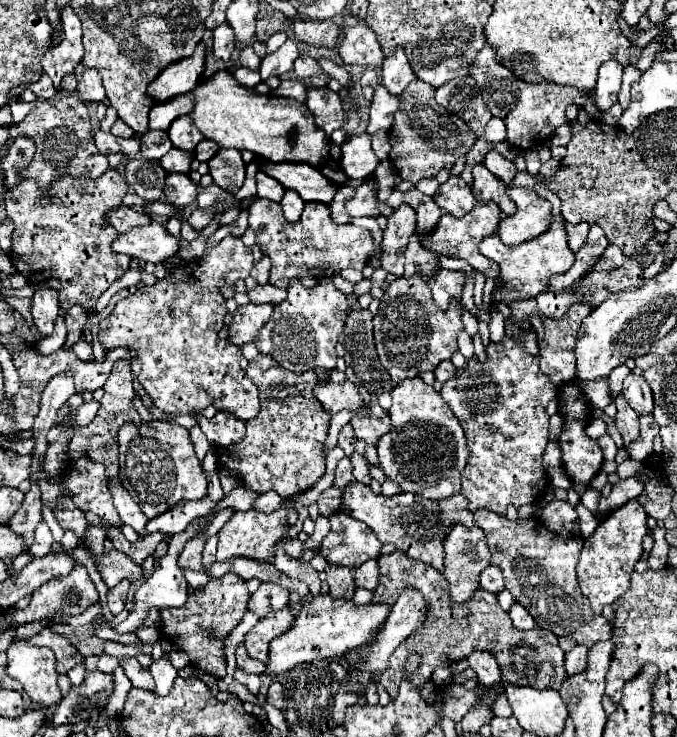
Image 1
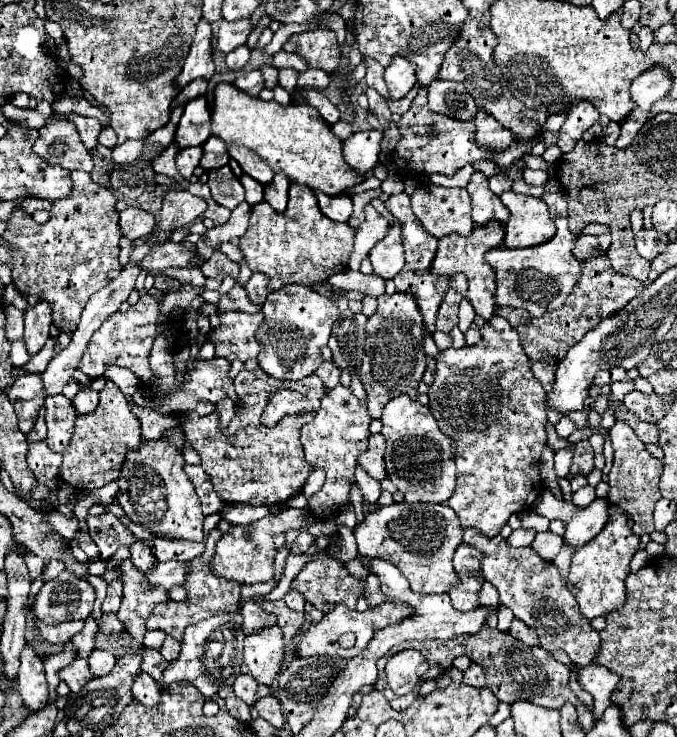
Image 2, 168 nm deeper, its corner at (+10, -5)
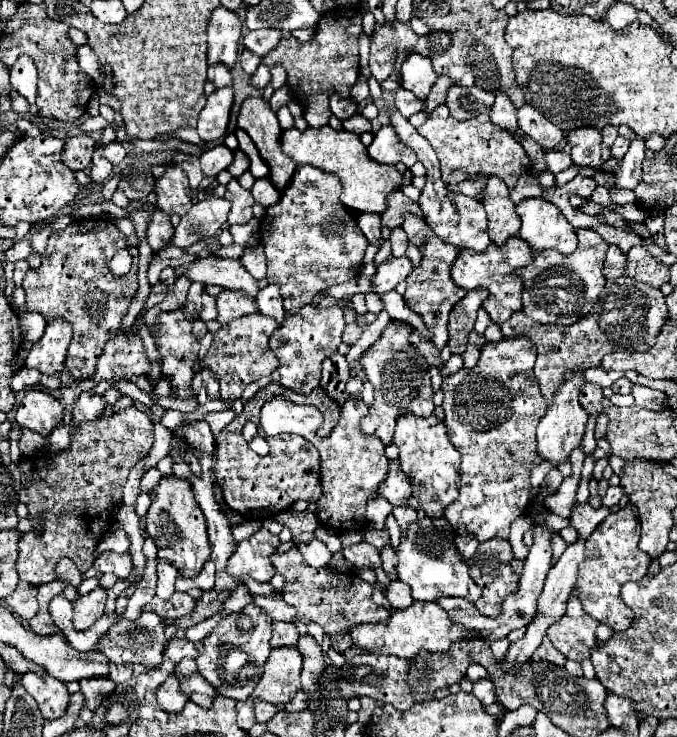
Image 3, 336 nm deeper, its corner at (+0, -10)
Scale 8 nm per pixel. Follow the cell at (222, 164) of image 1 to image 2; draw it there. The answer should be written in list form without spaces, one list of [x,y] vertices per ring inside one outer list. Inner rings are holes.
[[[228,165],[208,171],[208,187],[212,191],[212,199],[222,207],[234,209],[244,201],[244,187]]]

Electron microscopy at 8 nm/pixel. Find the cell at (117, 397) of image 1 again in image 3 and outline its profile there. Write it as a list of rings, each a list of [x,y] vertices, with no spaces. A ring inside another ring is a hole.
[[[126,408],[108,418],[82,424],[82,432],[74,436],[74,444],[62,452],[54,464],[44,464],[42,454],[34,458],[32,476],[36,482],[24,486],[20,502],[30,508],[30,516],[44,516],[44,520],[34,530],[22,534],[16,562],[20,580],[34,586],[52,582],[56,578],[54,566],[64,556],[74,560],[82,572],[90,568],[100,532],[112,516],[108,510],[120,504],[128,472],[148,454],[152,442],[152,420],[138,408]],[[38,530],[42,530],[42,534],[38,534]]]

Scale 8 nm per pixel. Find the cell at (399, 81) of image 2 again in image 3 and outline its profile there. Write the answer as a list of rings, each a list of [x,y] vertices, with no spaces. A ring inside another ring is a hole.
[[[410,54],[402,62],[402,88],[414,92],[416,98],[424,100],[430,92],[432,84],[436,82],[436,72],[432,68],[432,60],[426,56]]]

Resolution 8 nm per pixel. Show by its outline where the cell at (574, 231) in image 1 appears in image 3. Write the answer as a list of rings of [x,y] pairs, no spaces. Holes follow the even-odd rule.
[[[610,244],[608,252],[606,252],[606,260],[604,260],[604,274],[608,274],[608,268],[612,268],[612,276],[618,278],[624,274],[624,266],[626,266],[626,256],[620,252],[620,248],[616,244]]]

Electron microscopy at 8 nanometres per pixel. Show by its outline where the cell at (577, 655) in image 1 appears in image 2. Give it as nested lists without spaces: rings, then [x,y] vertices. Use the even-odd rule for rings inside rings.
[[[590,663],[588,667],[580,669],[578,681],[580,681],[580,687],[594,697],[594,717],[598,719],[612,705],[610,697],[620,683],[620,675],[610,673],[602,665]]]

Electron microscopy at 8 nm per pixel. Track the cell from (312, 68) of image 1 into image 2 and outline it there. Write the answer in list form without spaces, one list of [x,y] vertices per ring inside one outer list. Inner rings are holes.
[[[284,69],[284,71],[280,71],[280,79],[278,79],[278,85],[286,91],[286,93],[294,93],[296,91],[296,77],[298,77],[298,71],[294,71],[294,69]]]

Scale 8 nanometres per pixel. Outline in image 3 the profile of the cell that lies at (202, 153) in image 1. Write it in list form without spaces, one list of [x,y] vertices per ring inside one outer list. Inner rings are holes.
[[[234,150],[234,162],[226,168],[234,178],[238,178],[242,172],[246,172],[250,166],[250,160],[248,156],[242,152],[242,150]]]

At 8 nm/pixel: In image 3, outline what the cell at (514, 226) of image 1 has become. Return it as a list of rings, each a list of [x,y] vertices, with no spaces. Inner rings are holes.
[[[526,198],[516,204],[516,212],[522,218],[518,236],[526,240],[532,250],[540,252],[552,248],[562,254],[570,254],[578,246],[576,230],[554,204],[542,198]]]

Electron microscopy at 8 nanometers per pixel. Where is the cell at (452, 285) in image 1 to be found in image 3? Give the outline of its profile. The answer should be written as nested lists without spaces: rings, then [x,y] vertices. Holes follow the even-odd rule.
[[[484,288],[470,290],[452,308],[450,322],[448,322],[448,332],[450,332],[448,346],[450,346],[452,352],[464,352],[466,350],[468,334],[472,332],[472,326],[474,326],[474,320],[476,320],[476,312],[482,306],[482,302],[486,300],[486,296],[488,296],[488,292]]]

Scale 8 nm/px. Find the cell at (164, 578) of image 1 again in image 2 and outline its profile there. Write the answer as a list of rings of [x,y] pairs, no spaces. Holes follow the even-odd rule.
[[[166,561],[150,569],[146,579],[150,585],[162,585],[166,591],[170,591],[170,587],[184,583],[184,575],[188,575],[188,563]]]

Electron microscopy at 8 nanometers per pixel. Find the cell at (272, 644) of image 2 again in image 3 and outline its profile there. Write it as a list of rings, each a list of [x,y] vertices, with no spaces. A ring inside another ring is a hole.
[[[272,648],[264,664],[260,682],[254,688],[254,698],[272,704],[286,704],[300,690],[302,654],[298,648]]]

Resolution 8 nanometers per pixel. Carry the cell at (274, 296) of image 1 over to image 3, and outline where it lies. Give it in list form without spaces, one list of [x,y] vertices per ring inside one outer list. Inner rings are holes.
[[[224,290],[216,298],[216,304],[218,304],[218,322],[220,324],[226,324],[226,322],[232,322],[240,316],[248,316],[252,312],[258,312],[254,298],[250,298],[244,292],[236,292],[236,290]]]

